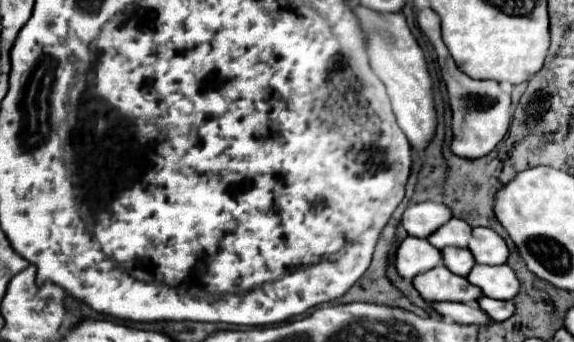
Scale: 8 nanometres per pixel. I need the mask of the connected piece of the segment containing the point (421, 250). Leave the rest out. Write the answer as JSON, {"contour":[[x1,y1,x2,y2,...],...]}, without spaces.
{"contour":[[406,236,398,250,396,250,396,260,394,266,402,278,412,280,416,274,428,272,436,266,442,264,442,254,438,248,434,248,428,240,424,238,414,238]]}

